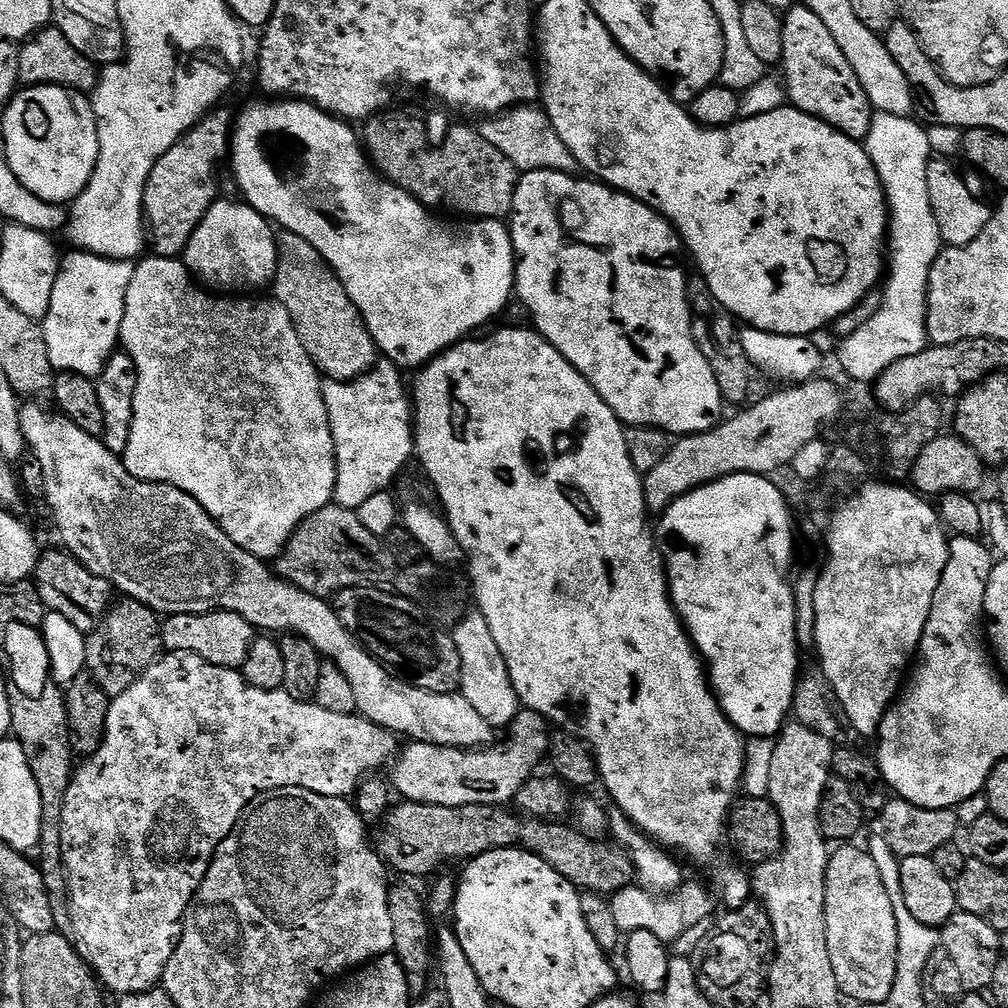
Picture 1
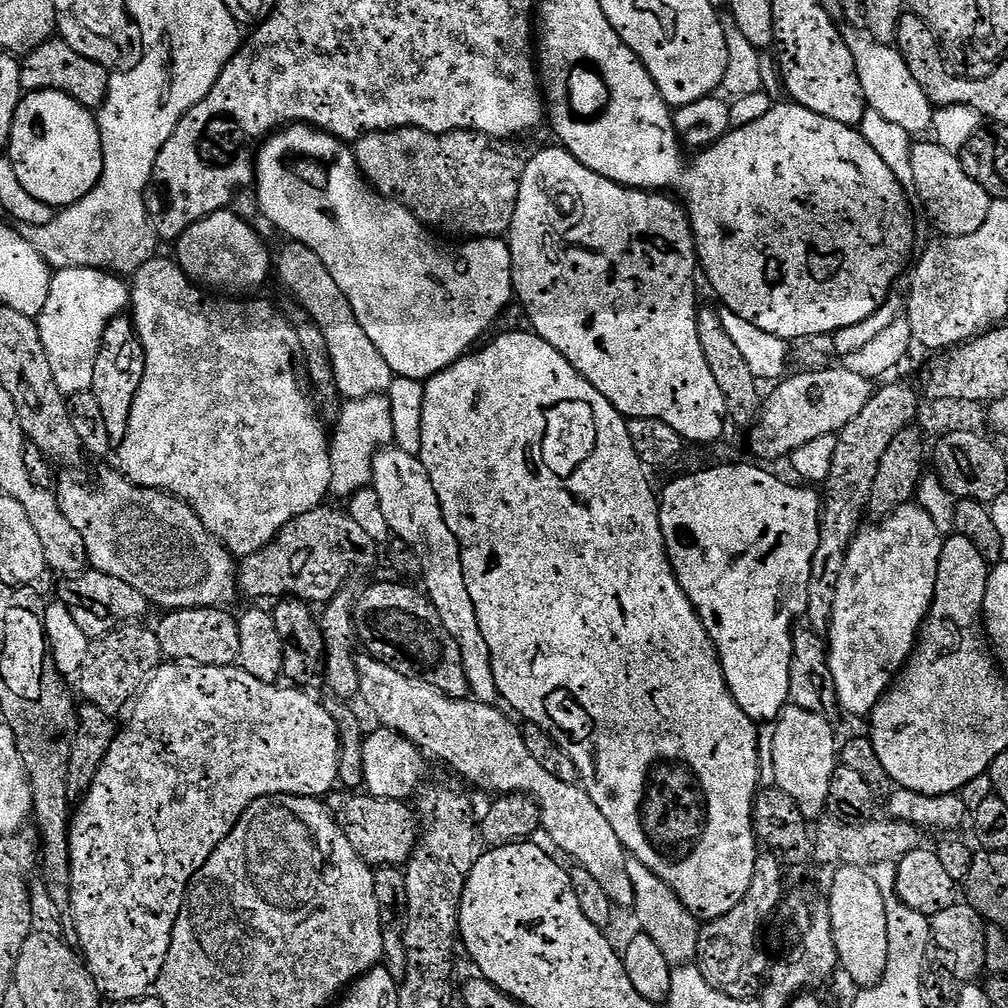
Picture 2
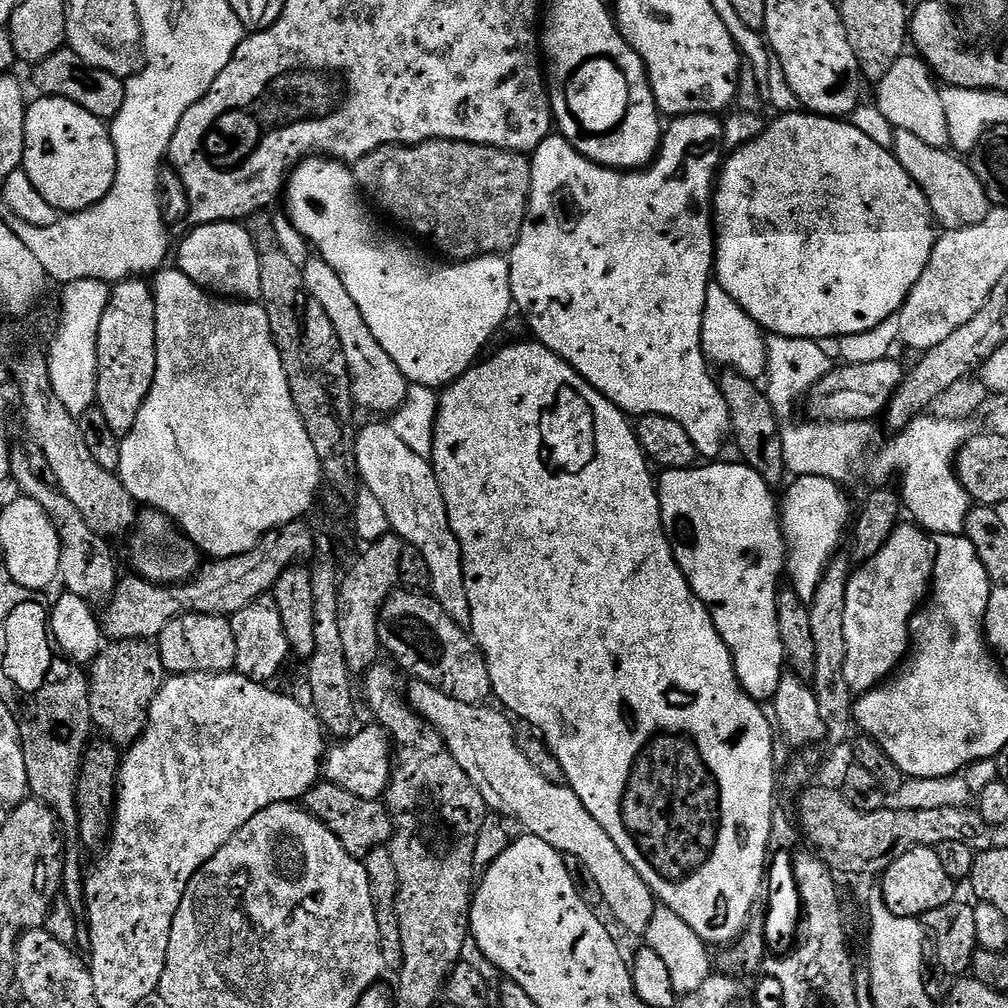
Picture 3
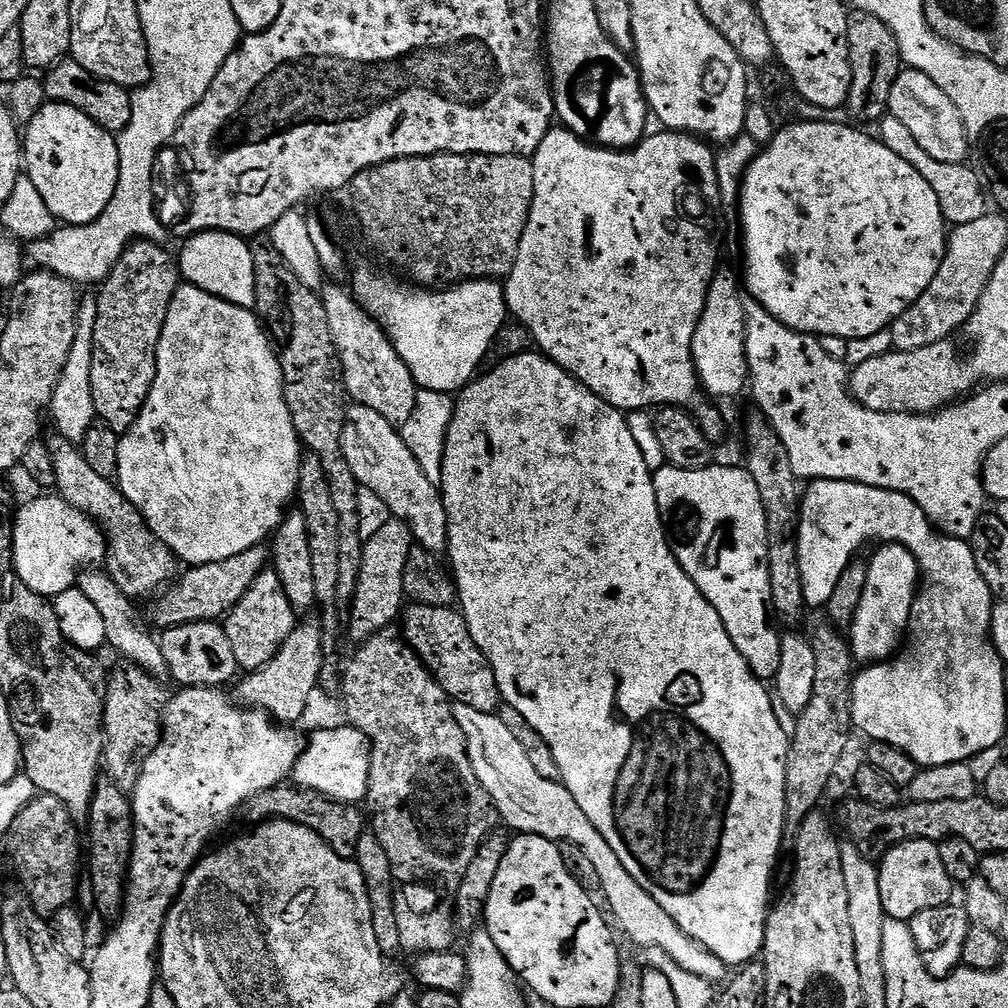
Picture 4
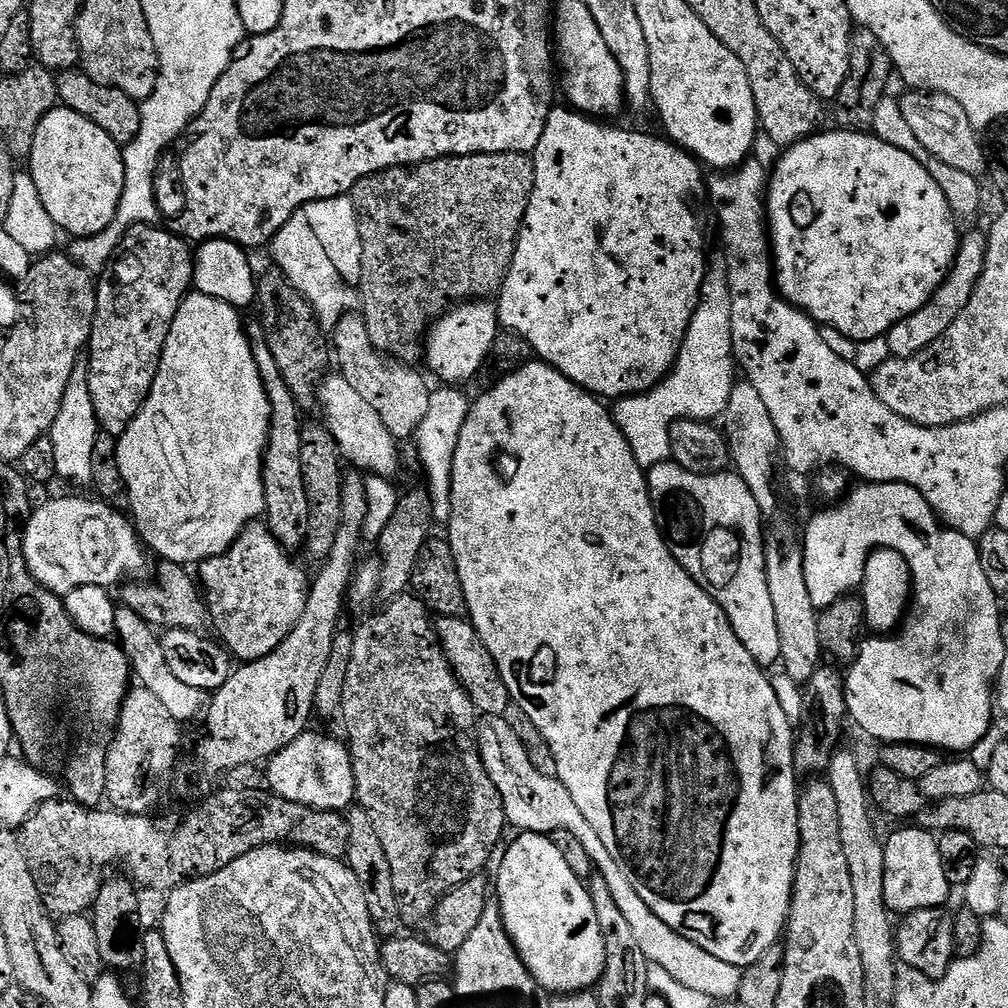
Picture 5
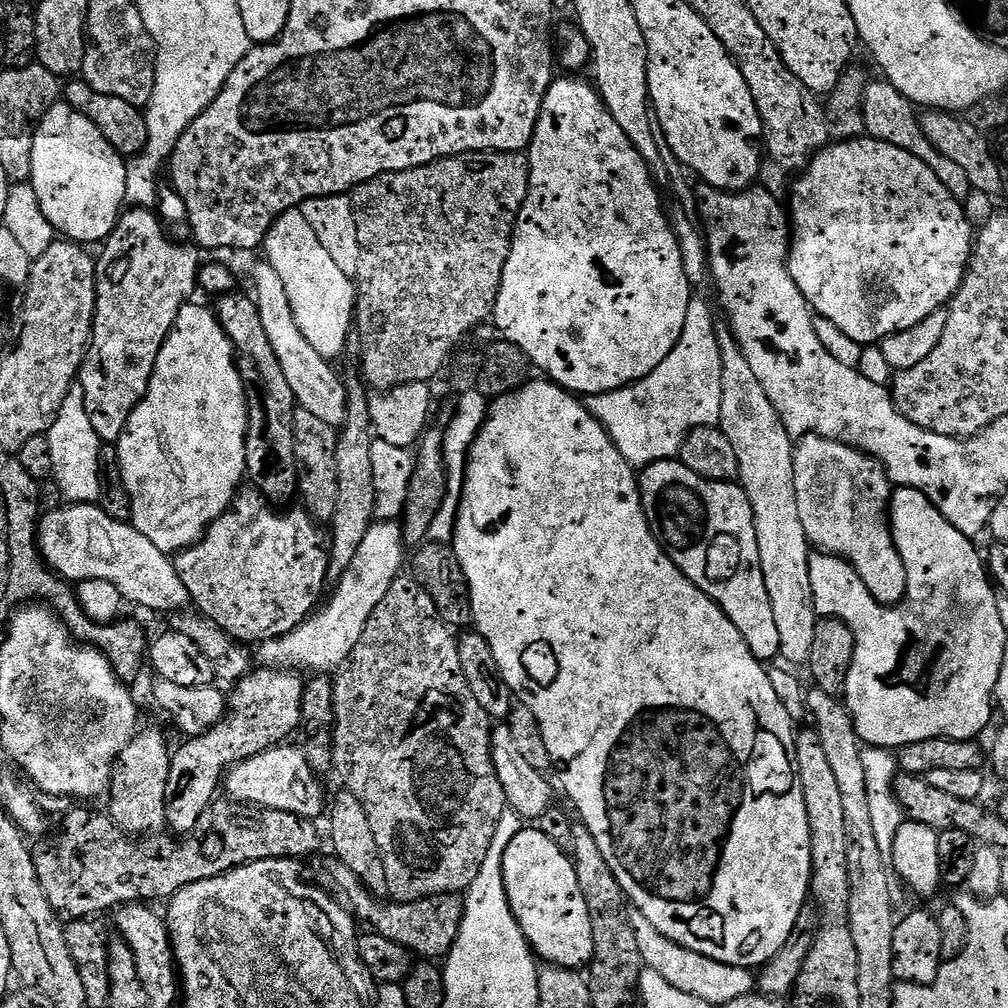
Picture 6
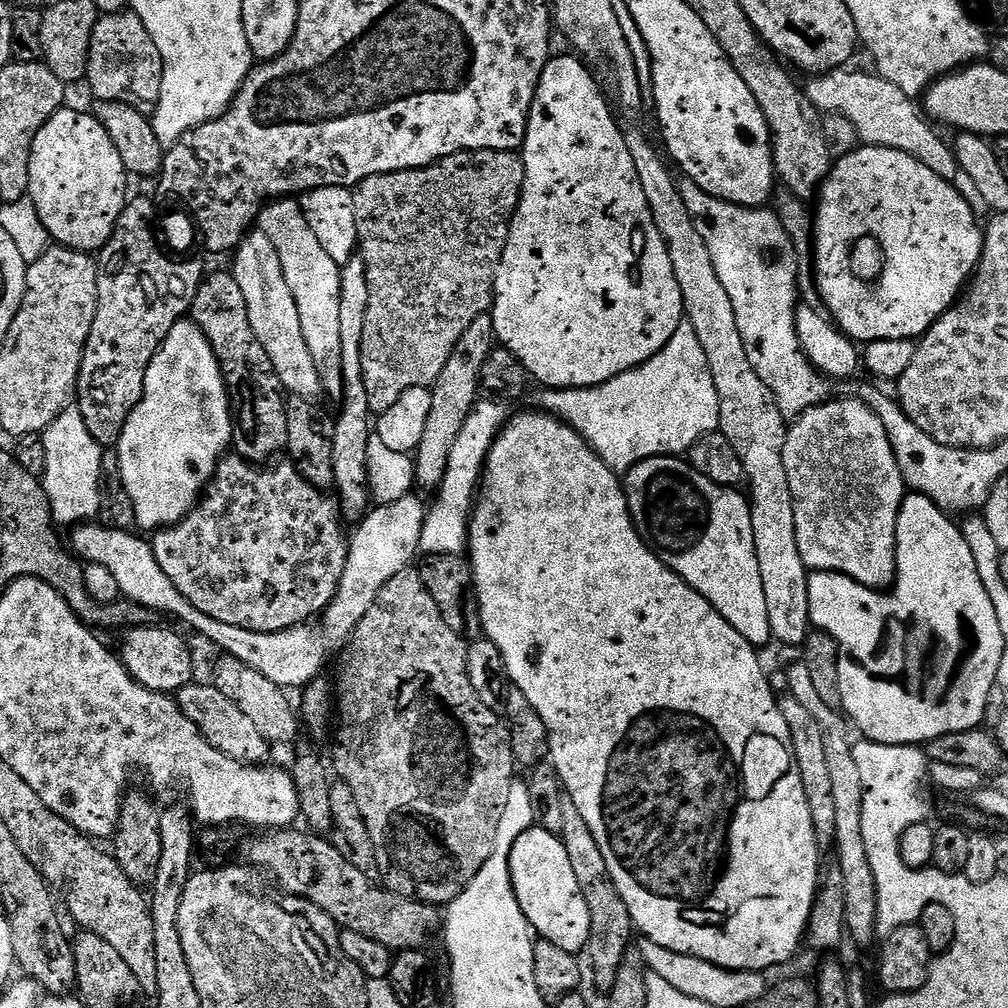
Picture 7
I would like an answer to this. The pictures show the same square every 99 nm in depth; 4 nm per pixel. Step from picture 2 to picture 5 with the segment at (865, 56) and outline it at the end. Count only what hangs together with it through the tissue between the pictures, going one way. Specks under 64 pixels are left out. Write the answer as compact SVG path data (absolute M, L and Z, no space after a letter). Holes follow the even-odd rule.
M908 90L905 93L905 96L899 97L902 118L906 126L910 126L917 145L928 151L938 162L954 166L954 170L962 170L962 174L983 177L988 166L986 148L981 137L980 140L976 137L979 136L977 129L966 118L966 110L962 110L954 98L946 98L941 92Z

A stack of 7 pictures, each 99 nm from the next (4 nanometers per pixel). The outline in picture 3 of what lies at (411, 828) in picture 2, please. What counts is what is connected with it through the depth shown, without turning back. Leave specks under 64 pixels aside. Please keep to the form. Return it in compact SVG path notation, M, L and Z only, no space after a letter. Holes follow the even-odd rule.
M317 782L311 790L302 797L302 807L318 822L322 822L346 846L351 856L359 857L375 848L383 848L392 839L392 816L380 800L363 800L337 784Z

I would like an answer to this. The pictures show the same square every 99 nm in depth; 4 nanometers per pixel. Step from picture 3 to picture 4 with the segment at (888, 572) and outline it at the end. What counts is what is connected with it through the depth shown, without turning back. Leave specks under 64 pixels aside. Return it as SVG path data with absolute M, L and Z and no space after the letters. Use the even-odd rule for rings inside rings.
M886 544L877 549L872 560L867 561L866 590L862 590L862 602L858 602L858 610L854 614L850 629L852 655L864 666L878 664L897 655L898 649L905 643L910 610L916 604L918 585L922 580L918 562L914 558L914 554L910 554L910 550L906 550L900 544Z

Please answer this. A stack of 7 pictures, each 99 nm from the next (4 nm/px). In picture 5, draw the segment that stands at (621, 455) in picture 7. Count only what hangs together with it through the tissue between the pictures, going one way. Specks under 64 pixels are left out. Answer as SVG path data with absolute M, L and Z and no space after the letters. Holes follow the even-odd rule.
M723 255L708 256L700 301L690 318L686 338L672 371L641 396L625 396L611 405L612 419L622 430L634 458L646 470L663 464L672 455L670 430L679 420L715 421L723 417L732 387L738 382L738 368L732 350L732 307L730 286Z

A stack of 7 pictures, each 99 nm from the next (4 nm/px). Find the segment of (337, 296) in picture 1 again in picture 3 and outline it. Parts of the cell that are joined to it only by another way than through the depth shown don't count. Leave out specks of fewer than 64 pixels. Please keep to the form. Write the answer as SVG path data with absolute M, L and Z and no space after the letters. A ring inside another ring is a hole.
M319 258L305 261L302 271L306 290L326 310L326 318L334 322L334 334L338 334L338 342L342 342L342 354L346 354L346 366L352 383L352 398L368 412L385 412L391 414L402 406L410 387L407 378L394 366L394 358L378 346L378 338L370 334L370 326L366 326L366 318L354 306L354 298L346 294L346 286L342 286L342 278L334 274L334 266Z

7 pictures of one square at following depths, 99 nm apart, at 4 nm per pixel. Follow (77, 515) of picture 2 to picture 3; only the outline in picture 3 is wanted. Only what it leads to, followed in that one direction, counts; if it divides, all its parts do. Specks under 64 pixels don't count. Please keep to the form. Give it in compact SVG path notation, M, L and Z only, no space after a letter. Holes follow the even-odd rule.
M144 510L137 515L134 531L127 537L128 552L132 555L131 571L149 584L175 586L191 580L202 567L202 553L166 514Z

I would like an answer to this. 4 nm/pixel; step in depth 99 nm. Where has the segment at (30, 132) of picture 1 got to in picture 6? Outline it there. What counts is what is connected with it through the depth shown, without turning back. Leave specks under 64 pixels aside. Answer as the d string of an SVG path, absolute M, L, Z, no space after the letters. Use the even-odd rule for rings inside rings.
M58 102L36 128L32 151L31 186L38 194L42 214L63 239L81 246L99 245L116 228L126 208L128 165L110 142L78 110Z

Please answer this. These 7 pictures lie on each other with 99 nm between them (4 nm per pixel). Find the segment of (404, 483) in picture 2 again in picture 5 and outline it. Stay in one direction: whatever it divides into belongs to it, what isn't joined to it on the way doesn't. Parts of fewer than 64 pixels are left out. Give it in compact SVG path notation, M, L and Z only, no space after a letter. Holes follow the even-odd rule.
M342 374L335 375L325 375L318 389L318 400L324 403L324 420L328 423L326 431L332 436L340 456L347 463L349 460L353 469L376 478L391 478L400 468L396 437L390 434L390 430L386 430L374 406L370 406L370 402L366 402L366 398L362 398L362 394L358 394L358 390L354 390L354 386L350 386Z

